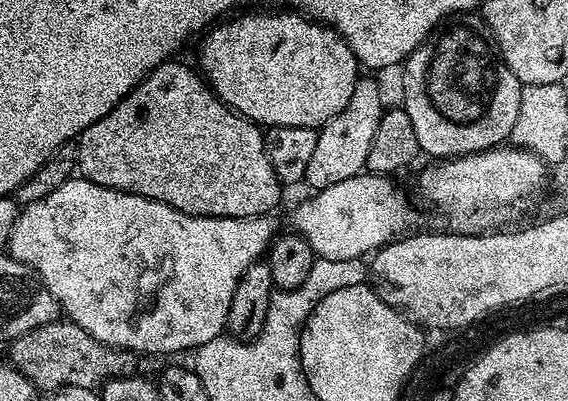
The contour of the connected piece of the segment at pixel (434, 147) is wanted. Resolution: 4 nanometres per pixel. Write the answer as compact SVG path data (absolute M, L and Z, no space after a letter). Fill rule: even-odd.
M449 28L440 32L404 61L405 73L401 76L405 87L403 107L407 118L411 118L411 126L415 126L421 152L433 156L429 158L452 158L504 145L519 115L523 86L496 55L483 56L490 45L485 45L471 29ZM441 56L461 56L457 77L450 84L444 80L445 60Z

